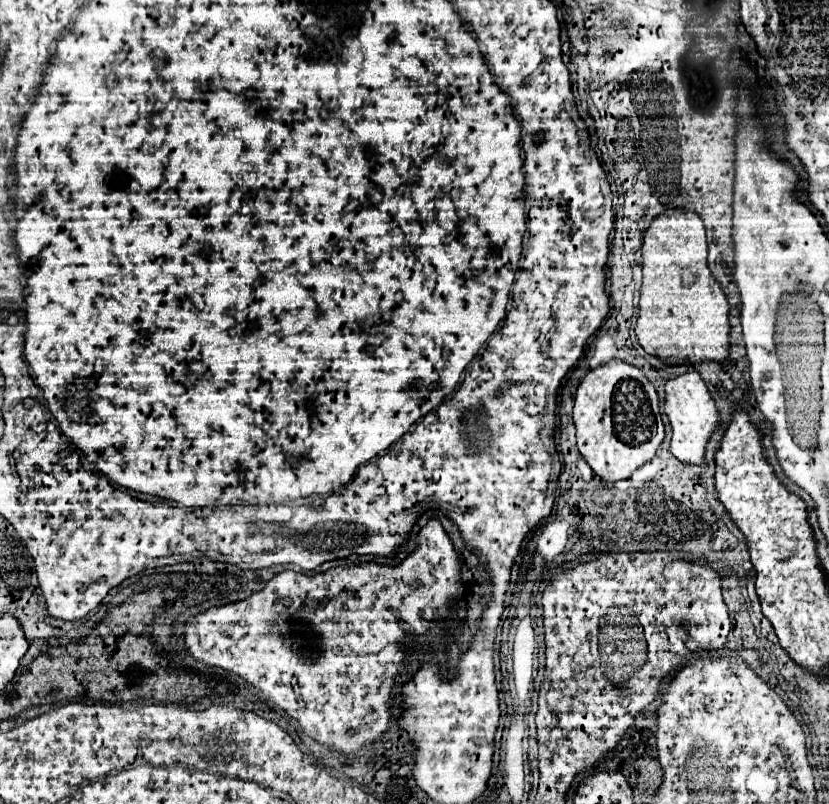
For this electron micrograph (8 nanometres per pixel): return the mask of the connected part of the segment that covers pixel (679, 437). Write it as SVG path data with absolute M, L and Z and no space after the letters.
M687 372L683 376L677 376L667 382L665 386L667 398L665 398L665 414L669 416L673 438L669 444L669 452L683 464L693 466L705 466L705 446L711 438L711 434L719 426L719 412L715 406L715 400L711 398L707 384L701 380L697 372Z

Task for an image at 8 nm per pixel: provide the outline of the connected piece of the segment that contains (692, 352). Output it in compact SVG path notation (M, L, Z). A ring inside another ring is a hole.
M667 210L653 220L643 238L643 288L635 326L639 344L671 366L723 362L729 356L729 330L729 302L707 268L701 218L693 212Z

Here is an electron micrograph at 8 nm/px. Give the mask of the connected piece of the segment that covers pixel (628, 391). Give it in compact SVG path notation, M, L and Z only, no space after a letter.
M611 360L585 374L575 392L573 422L577 428L577 448L603 482L629 478L655 456L663 442L655 386L637 366L621 360Z

